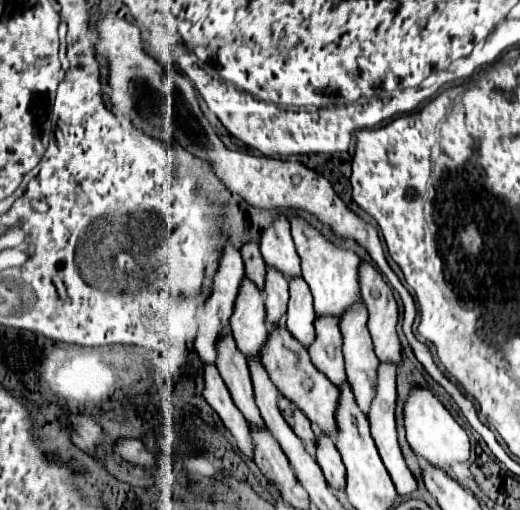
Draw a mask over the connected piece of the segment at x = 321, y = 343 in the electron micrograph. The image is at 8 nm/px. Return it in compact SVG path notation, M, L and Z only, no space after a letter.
M317 318L315 330L317 330L317 338L309 350L311 362L337 388L343 388L347 384L347 370L341 350L343 336L339 330L339 322L335 322L335 318Z

